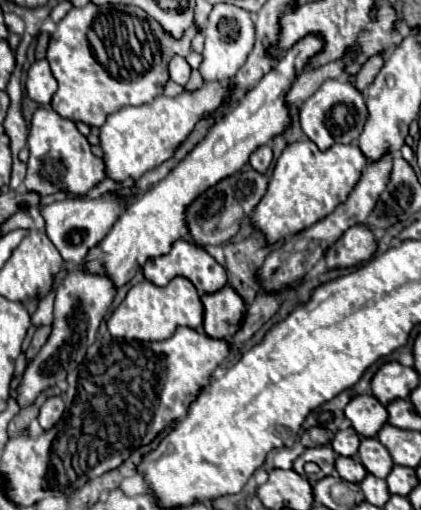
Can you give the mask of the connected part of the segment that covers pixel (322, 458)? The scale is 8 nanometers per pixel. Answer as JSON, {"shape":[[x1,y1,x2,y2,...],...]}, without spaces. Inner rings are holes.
{"shape":[[330,445,310,447,310,449,304,449,304,453,294,461,294,467,292,469,298,475,304,475,304,463,314,461,314,463,318,463,320,471,316,475,312,475,310,481,316,481,320,477,326,477,326,475,332,475,334,473,334,459,336,459,336,453,334,453,334,449,330,449]]}

